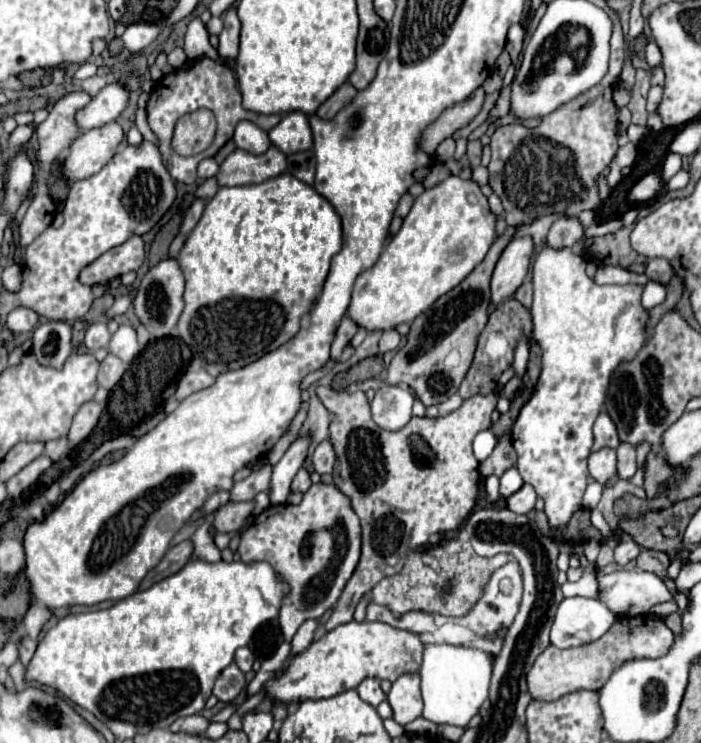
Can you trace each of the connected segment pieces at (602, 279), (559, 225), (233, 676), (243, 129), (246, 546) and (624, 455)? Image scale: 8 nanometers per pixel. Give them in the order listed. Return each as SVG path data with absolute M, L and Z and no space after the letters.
M598 266L596 276L592 280L596 284L626 284L626 282L644 284L648 278L644 274L630 274L620 266Z
M558 218L546 236L546 244L550 248L570 248L576 240L584 236L584 226L578 218Z
M232 662L230 666L226 666L220 676L216 678L216 684L214 684L214 690L212 694L222 700L222 702L234 702L234 698L246 688L246 680L244 680L244 674L238 670L238 666Z
M242 120L236 126L236 132L234 132L232 140L234 140L236 148L246 150L250 154L264 154L270 148L268 134L262 128L258 128L256 124L248 122L248 120Z
M314 484L306 494L304 494L304 500L294 506L294 504L280 504L280 506L270 506L266 508L256 520L254 524L242 534L242 540L240 540L240 546L238 546L238 554L242 558L242 562L246 564L252 564L252 562L268 562L274 566L274 570L280 574L282 580L286 580L290 584L290 594L284 598L282 602L282 608L280 608L280 628L282 628L282 634L286 640L292 640L292 636L296 634L296 630L300 628L302 622L306 622L308 618L320 618L326 610L330 610L330 606L334 606L334 602L340 598L346 582L350 580L354 568L358 566L358 558L360 558L360 538L358 538L358 518L354 518L354 510L350 510L350 502L346 502L346 496L340 492L340 490L334 490L334 484Z
M622 442L618 446L618 470L616 476L612 478L612 482L608 482L608 486L614 486L614 480L628 480L634 476L638 464L636 464L636 448L628 442Z

